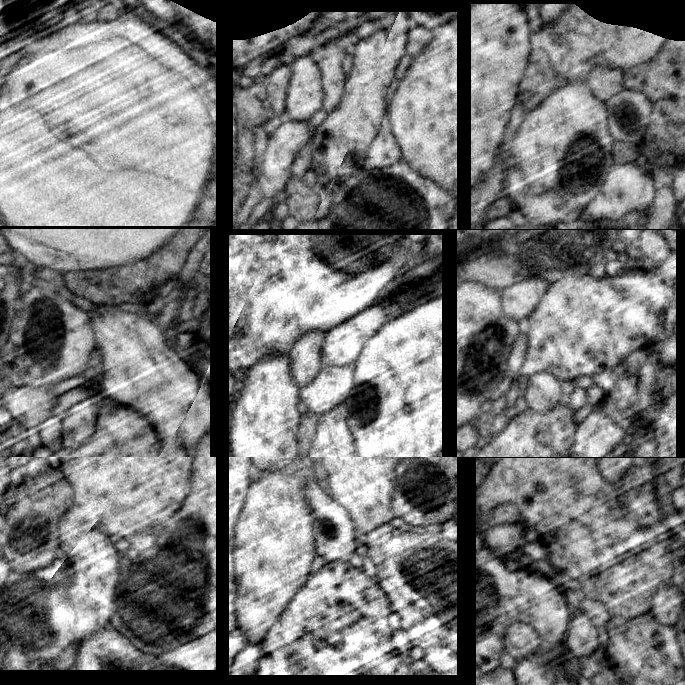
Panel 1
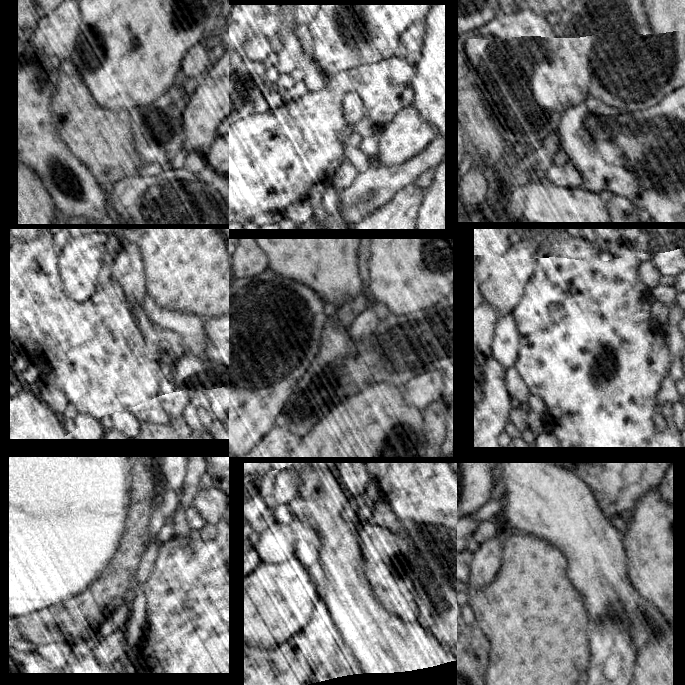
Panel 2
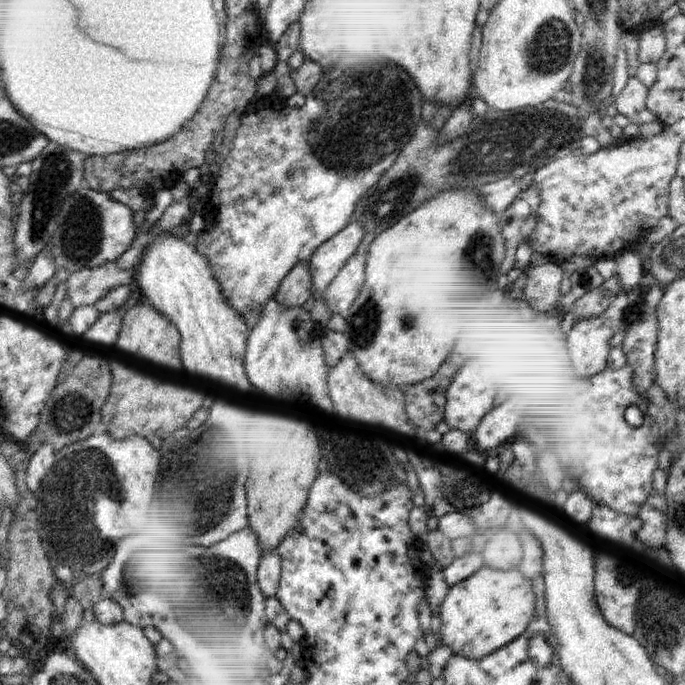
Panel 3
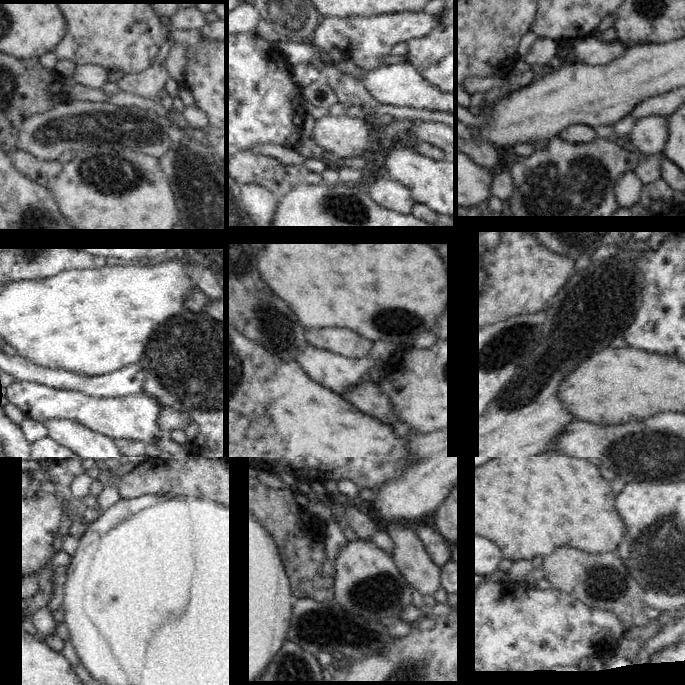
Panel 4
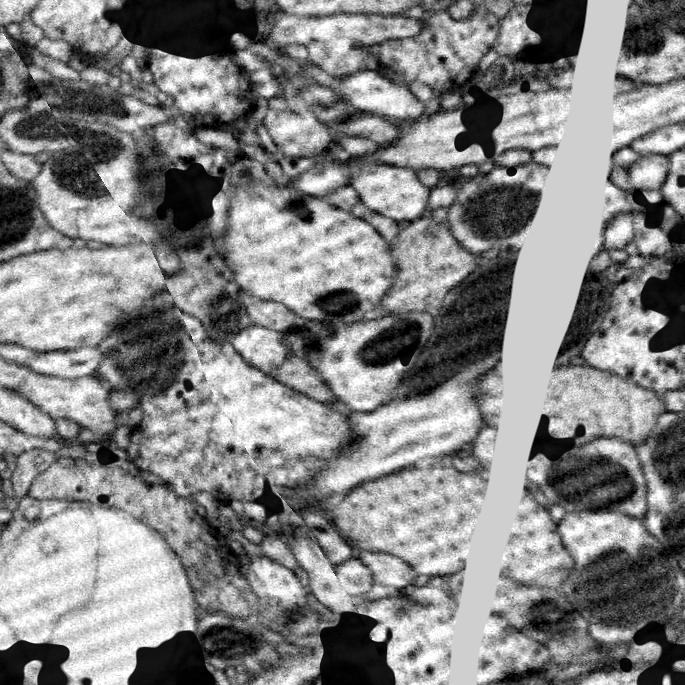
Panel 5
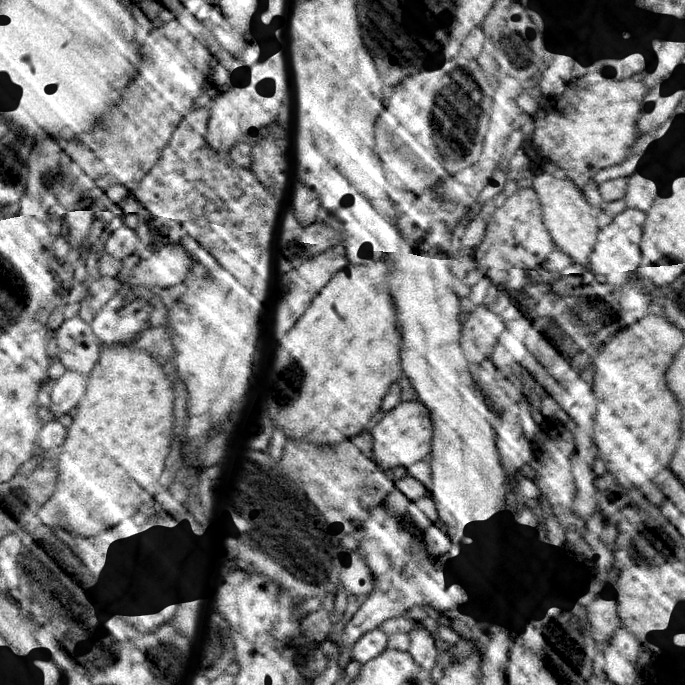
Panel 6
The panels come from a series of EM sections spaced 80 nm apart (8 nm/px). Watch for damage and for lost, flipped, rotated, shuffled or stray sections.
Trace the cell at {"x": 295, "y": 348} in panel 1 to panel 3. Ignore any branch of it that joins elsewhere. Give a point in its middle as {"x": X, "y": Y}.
{"x": 297, "y": 288}

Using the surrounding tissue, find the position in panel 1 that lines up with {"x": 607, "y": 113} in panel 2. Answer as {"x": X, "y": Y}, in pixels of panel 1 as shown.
{"x": 120, "y": 649}

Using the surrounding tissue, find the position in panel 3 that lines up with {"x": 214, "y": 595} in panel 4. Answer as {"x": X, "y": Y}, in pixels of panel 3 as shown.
{"x": 115, "y": 70}

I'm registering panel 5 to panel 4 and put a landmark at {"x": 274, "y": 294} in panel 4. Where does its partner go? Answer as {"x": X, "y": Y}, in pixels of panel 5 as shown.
{"x": 222, "y": 267}

